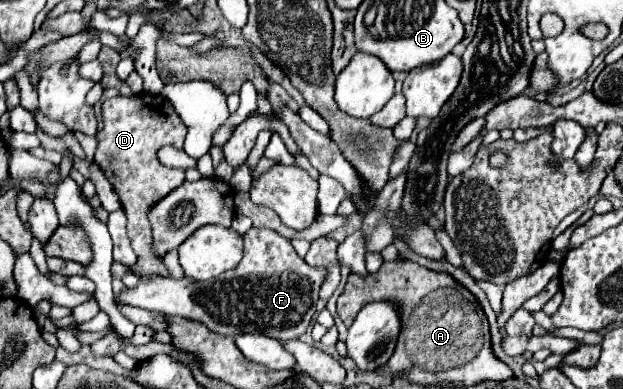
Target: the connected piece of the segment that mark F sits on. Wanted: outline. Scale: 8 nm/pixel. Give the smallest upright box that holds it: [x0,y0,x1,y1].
[116,227,328,341]

